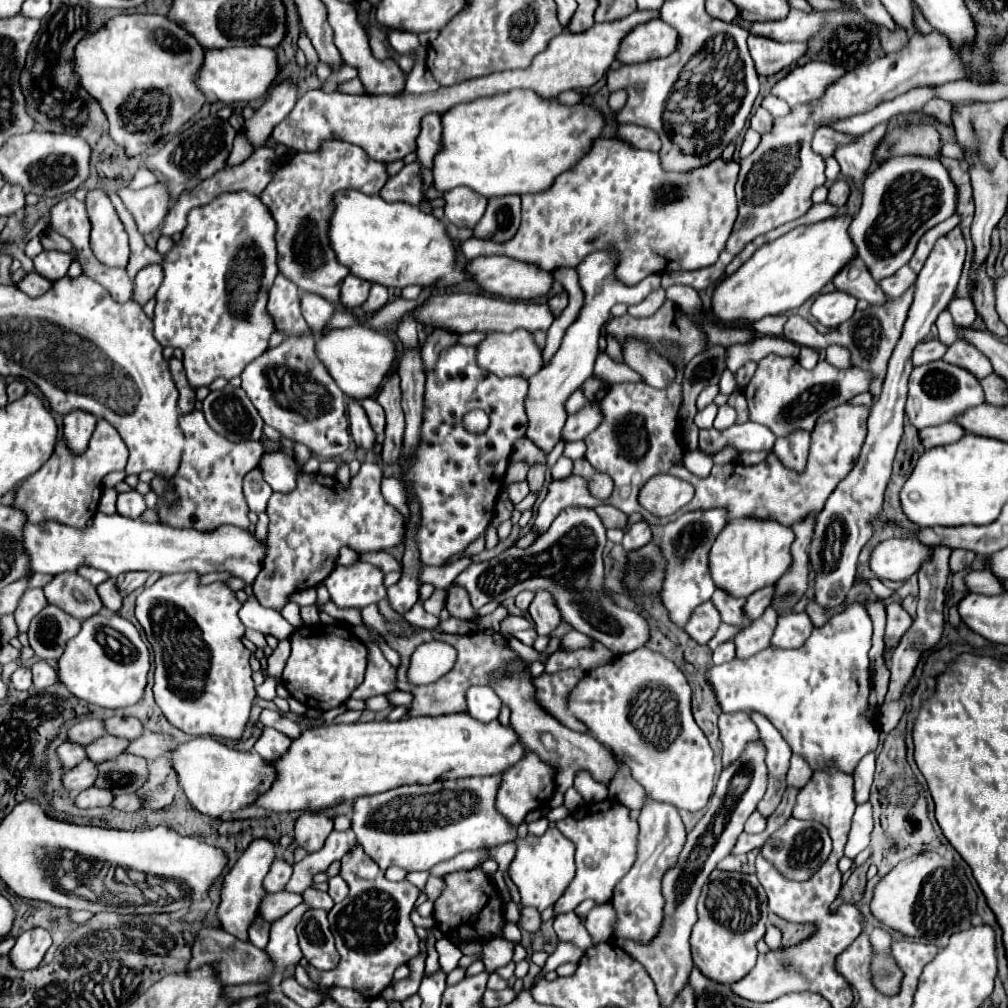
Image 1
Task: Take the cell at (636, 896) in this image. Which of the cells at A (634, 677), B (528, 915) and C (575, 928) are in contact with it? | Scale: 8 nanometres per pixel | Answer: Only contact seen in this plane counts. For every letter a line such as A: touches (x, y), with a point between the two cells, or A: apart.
A: touches (665, 802)
B: apart
C: apart

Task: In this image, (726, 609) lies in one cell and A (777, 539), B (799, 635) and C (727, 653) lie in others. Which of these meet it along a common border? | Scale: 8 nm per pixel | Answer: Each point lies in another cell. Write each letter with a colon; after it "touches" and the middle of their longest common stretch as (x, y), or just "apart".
A: touches (729, 593)
B: apart
C: apart

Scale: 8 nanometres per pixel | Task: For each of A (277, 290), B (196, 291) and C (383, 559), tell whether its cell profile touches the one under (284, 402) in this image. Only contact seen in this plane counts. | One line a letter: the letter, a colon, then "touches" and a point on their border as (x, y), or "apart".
A: touches (299, 333)
B: touches (252, 360)
C: apart

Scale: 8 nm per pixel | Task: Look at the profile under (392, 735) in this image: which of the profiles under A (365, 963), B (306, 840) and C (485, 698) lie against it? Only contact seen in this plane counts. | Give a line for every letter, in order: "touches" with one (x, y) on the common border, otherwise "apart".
A: apart
B: touches (314, 811)
C: touches (479, 719)

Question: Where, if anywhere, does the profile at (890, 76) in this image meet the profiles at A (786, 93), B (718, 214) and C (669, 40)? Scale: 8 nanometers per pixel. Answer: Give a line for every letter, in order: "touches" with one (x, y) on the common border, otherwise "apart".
A: touches (822, 96)
B: touches (729, 235)
C: apart

